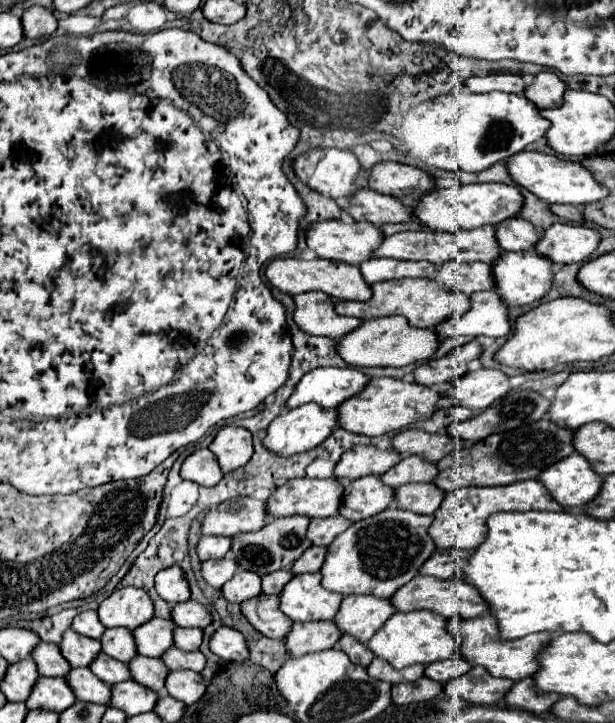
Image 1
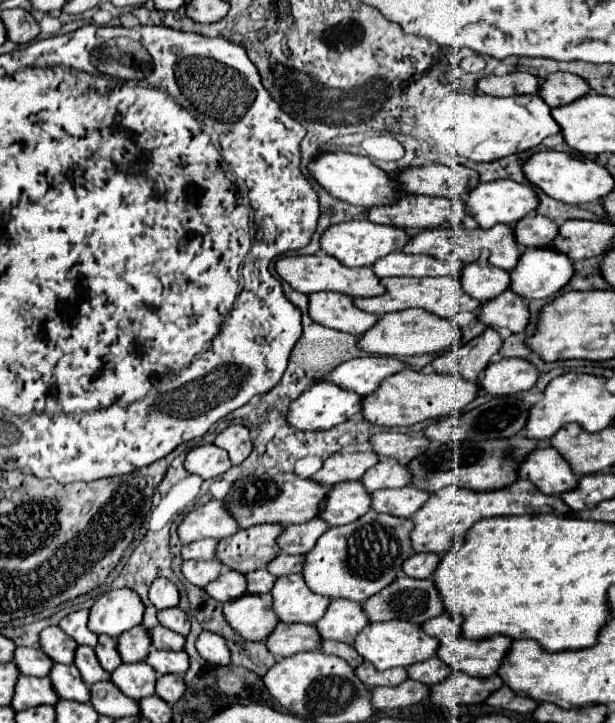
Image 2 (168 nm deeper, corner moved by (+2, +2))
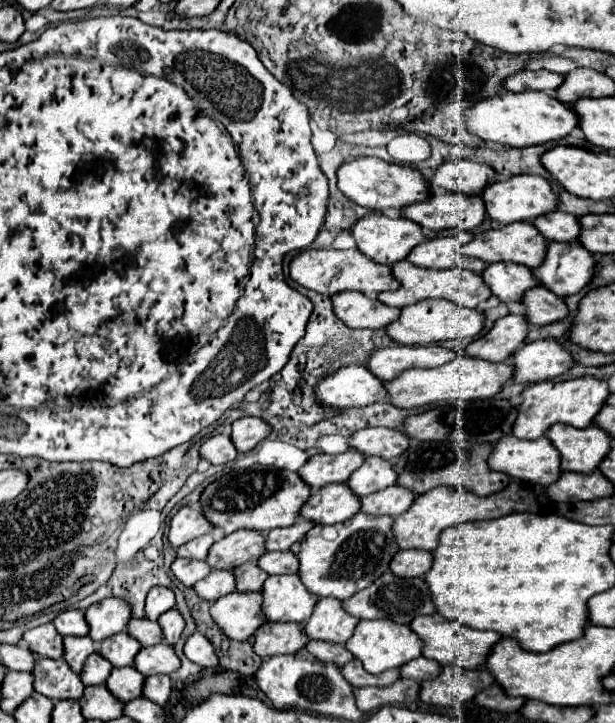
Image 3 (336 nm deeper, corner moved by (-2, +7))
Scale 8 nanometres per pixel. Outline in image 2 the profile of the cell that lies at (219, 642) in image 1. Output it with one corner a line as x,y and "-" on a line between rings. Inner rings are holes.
202,631
196,639
196,651
200,657
212,665
230,665
230,651
226,647
226,641
210,631

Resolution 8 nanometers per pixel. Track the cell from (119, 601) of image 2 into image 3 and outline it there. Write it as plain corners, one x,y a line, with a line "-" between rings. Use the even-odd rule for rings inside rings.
104,598
86,610
90,624
90,638
100,644
102,640
122,632
132,618
132,606
122,598

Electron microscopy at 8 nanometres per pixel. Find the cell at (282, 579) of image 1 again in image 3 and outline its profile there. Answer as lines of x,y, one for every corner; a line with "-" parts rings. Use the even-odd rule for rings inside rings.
246,562
242,566
238,566
234,570
236,574
236,590
238,592
260,592
264,586
264,580
268,578
268,574
264,570
260,570
254,562

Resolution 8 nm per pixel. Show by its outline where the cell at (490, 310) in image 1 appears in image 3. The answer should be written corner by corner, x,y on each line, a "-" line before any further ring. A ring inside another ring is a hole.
542,286
526,290
522,304
526,308
524,318
534,326
552,324
556,320
562,320
568,314
564,300

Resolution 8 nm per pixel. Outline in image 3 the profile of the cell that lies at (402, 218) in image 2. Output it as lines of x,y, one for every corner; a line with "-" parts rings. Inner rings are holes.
436,192
422,202
404,206
400,212
426,230
474,230
486,218
484,202
480,196
464,196
458,192

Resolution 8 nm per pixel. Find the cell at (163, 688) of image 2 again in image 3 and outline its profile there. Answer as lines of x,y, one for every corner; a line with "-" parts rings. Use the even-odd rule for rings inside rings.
158,674
158,676
150,676
146,680
146,690
144,690
144,696
150,698
152,702
164,706
170,698
170,692
172,692
172,684
170,684
170,676
166,674

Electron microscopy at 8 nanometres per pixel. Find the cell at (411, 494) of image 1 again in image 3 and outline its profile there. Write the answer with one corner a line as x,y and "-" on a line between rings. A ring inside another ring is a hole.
396,484
362,498
362,512
372,516
380,516
380,514
400,516
414,504
414,500
416,500
414,492

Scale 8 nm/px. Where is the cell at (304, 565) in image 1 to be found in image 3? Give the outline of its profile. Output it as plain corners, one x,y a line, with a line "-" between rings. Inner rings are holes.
266,552
260,560
258,566
264,568
268,574
294,574
298,572
298,558
288,552

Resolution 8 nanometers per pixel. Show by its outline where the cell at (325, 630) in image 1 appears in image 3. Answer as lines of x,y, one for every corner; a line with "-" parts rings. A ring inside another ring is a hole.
266,622
258,628
254,636
254,652
262,658
278,656
278,654
294,654
308,644
308,636
304,632
304,622
286,622
272,624

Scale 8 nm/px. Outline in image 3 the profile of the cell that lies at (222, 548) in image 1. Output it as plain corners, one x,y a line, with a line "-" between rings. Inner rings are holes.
204,534
202,538
190,540
184,546
178,548
178,556
182,558
192,558
192,560
206,560
210,546
214,544
214,538
210,534

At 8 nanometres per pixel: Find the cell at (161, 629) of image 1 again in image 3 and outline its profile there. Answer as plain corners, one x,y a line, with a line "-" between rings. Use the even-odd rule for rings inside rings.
126,630
106,638
100,646
98,652
112,662
112,666
132,666
136,654
142,650
142,644
132,638

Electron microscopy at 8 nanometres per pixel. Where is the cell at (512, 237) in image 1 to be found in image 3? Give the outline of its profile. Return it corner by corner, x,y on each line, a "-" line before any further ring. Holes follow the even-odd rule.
554,210
554,212
548,212
544,216
538,216
532,224
538,228
538,232
546,240
554,240
554,242
576,240
578,232
580,232
578,218
570,216
566,212
560,212
560,210
-
560,238
566,238
566,240
560,240

